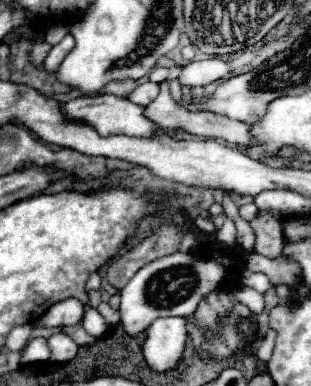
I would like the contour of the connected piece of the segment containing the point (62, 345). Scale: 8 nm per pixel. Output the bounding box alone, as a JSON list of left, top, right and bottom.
[49,332,77,362]

